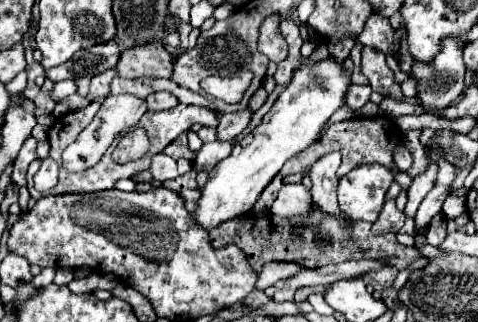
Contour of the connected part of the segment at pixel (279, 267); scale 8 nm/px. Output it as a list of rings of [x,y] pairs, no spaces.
[[[268,262],[268,264],[264,264],[262,272],[258,274],[256,288],[264,290],[268,286],[274,286],[278,280],[298,274],[298,270],[300,270],[300,266],[292,264],[292,262]]]

